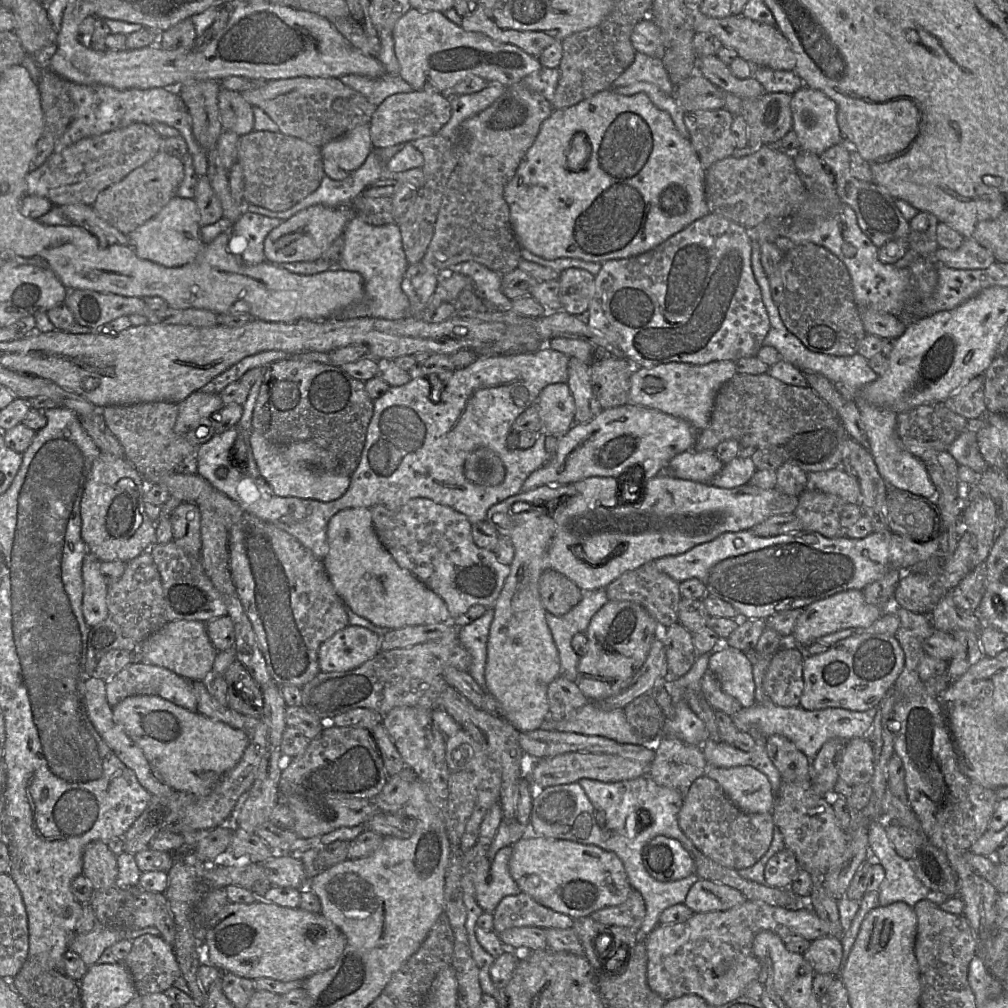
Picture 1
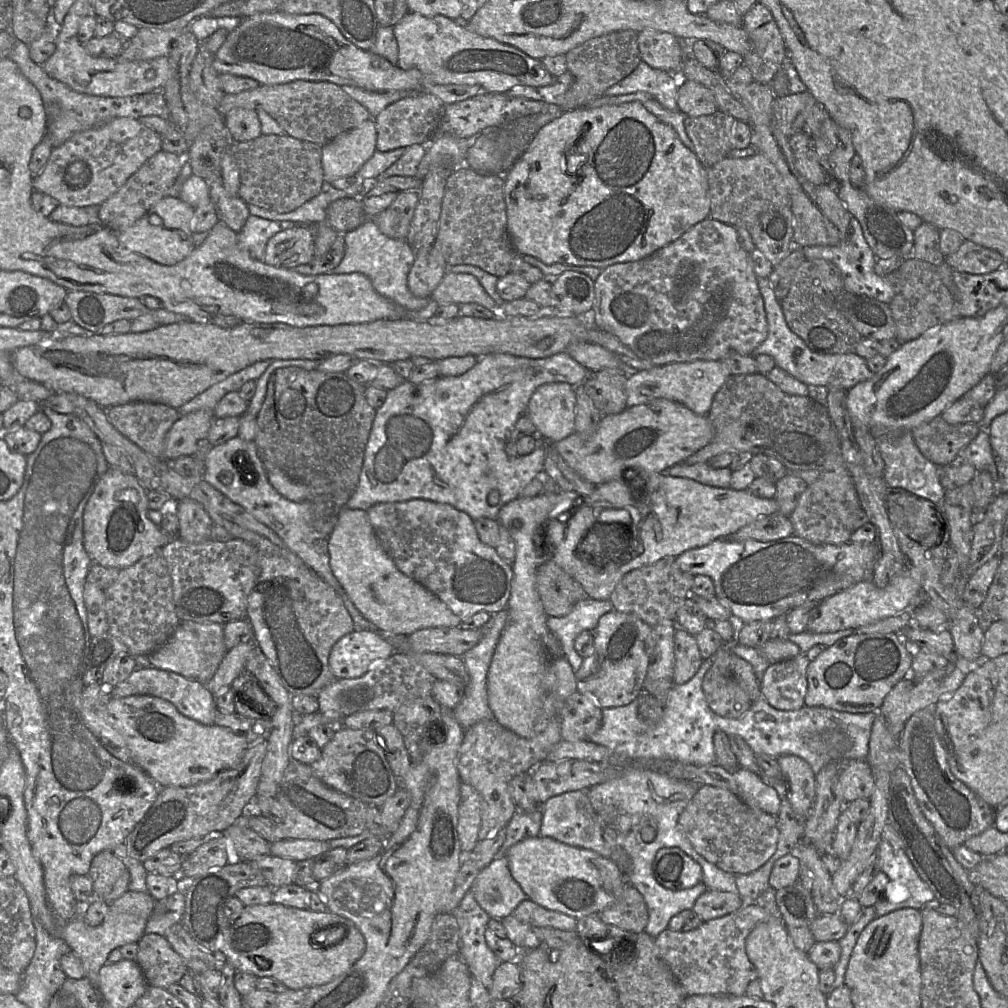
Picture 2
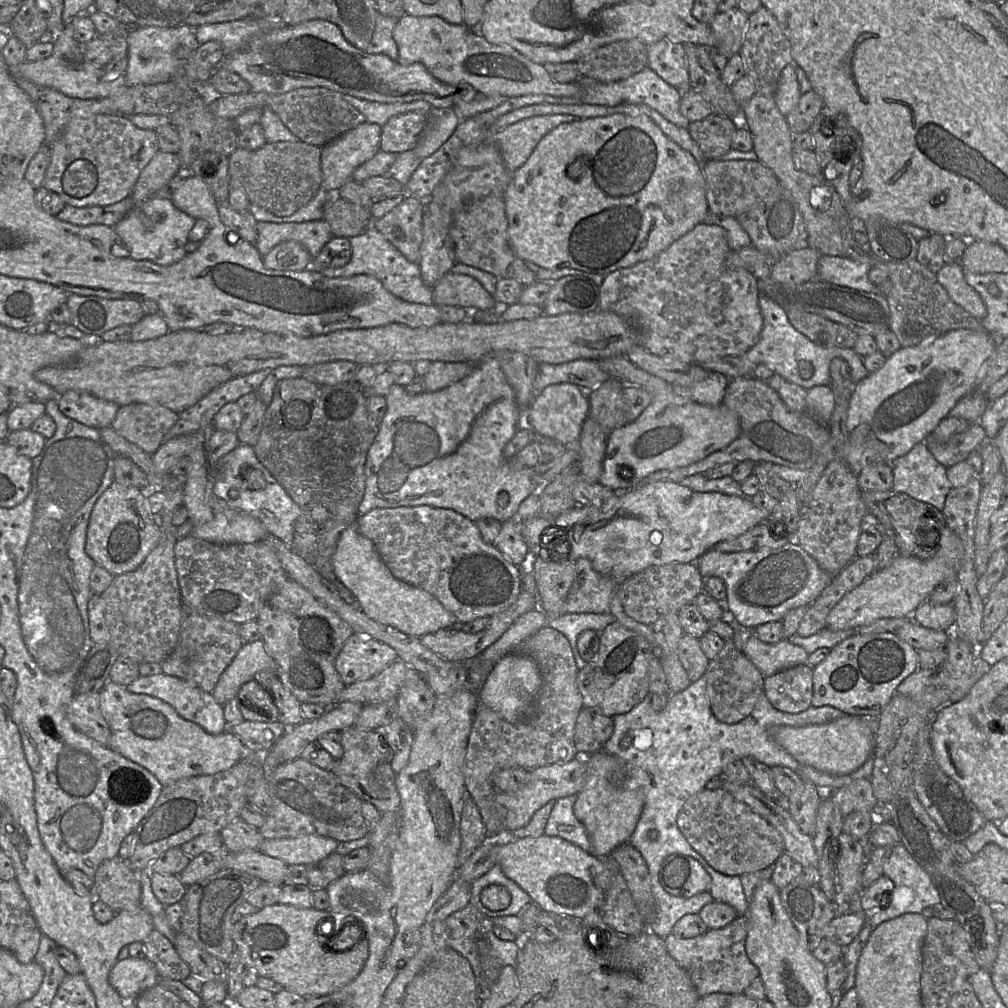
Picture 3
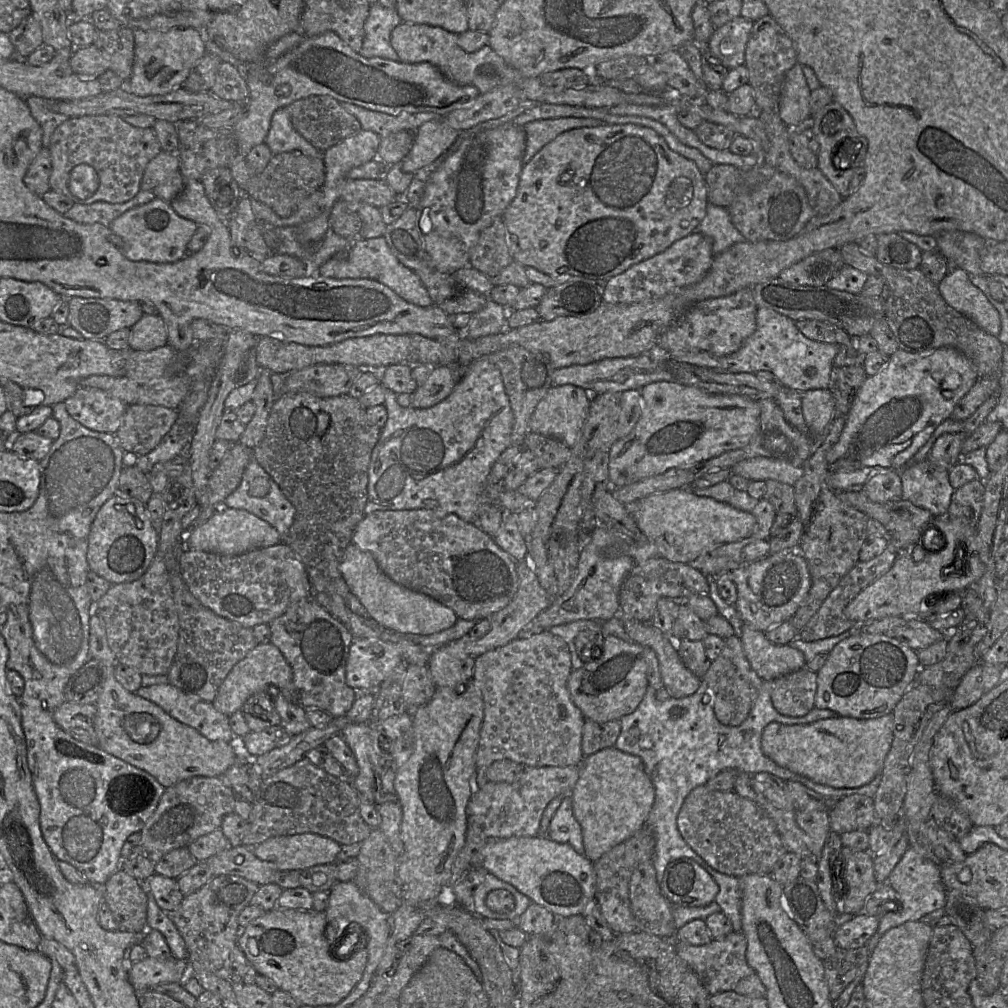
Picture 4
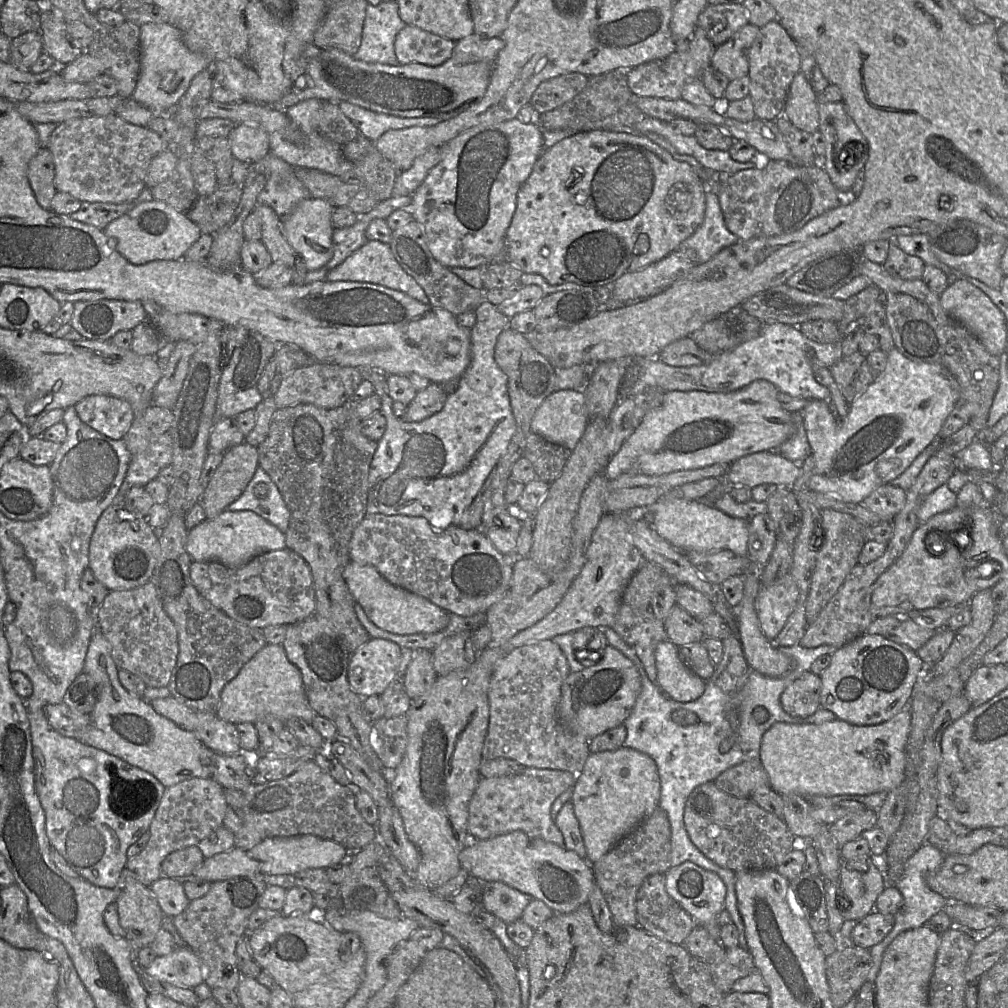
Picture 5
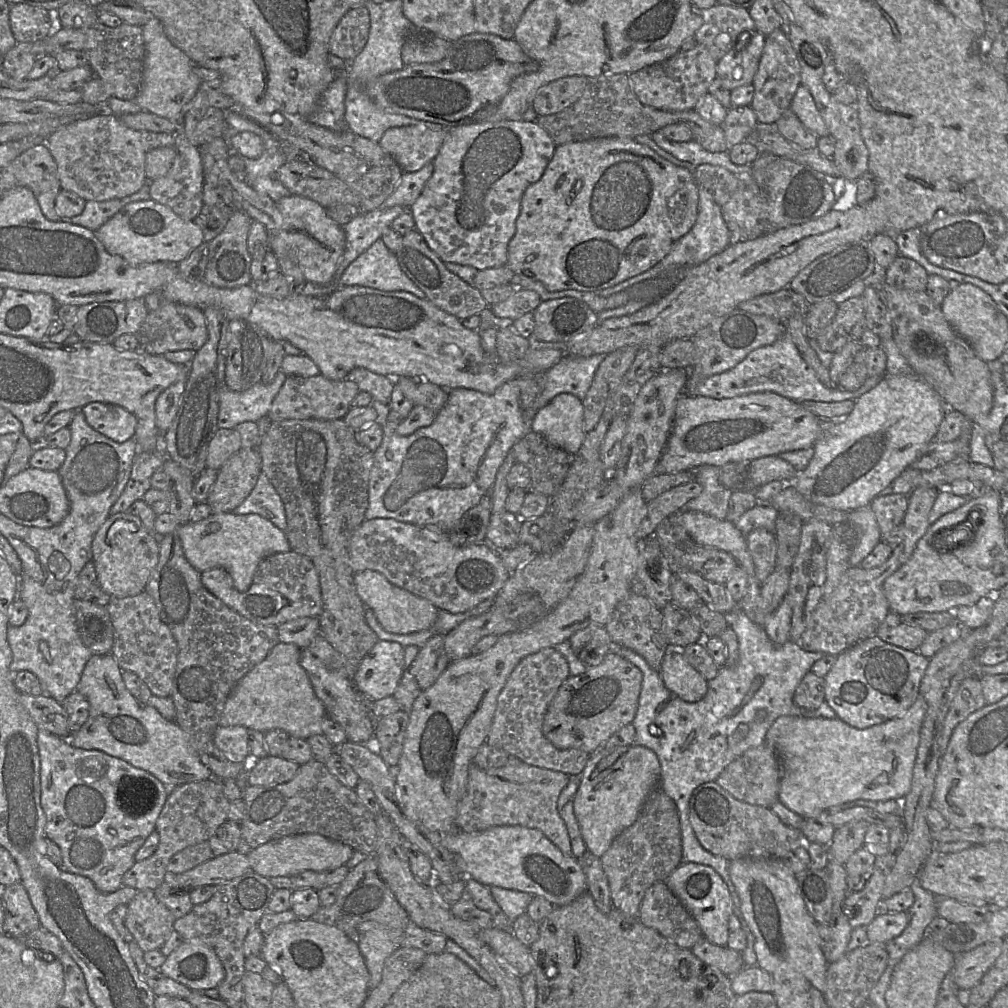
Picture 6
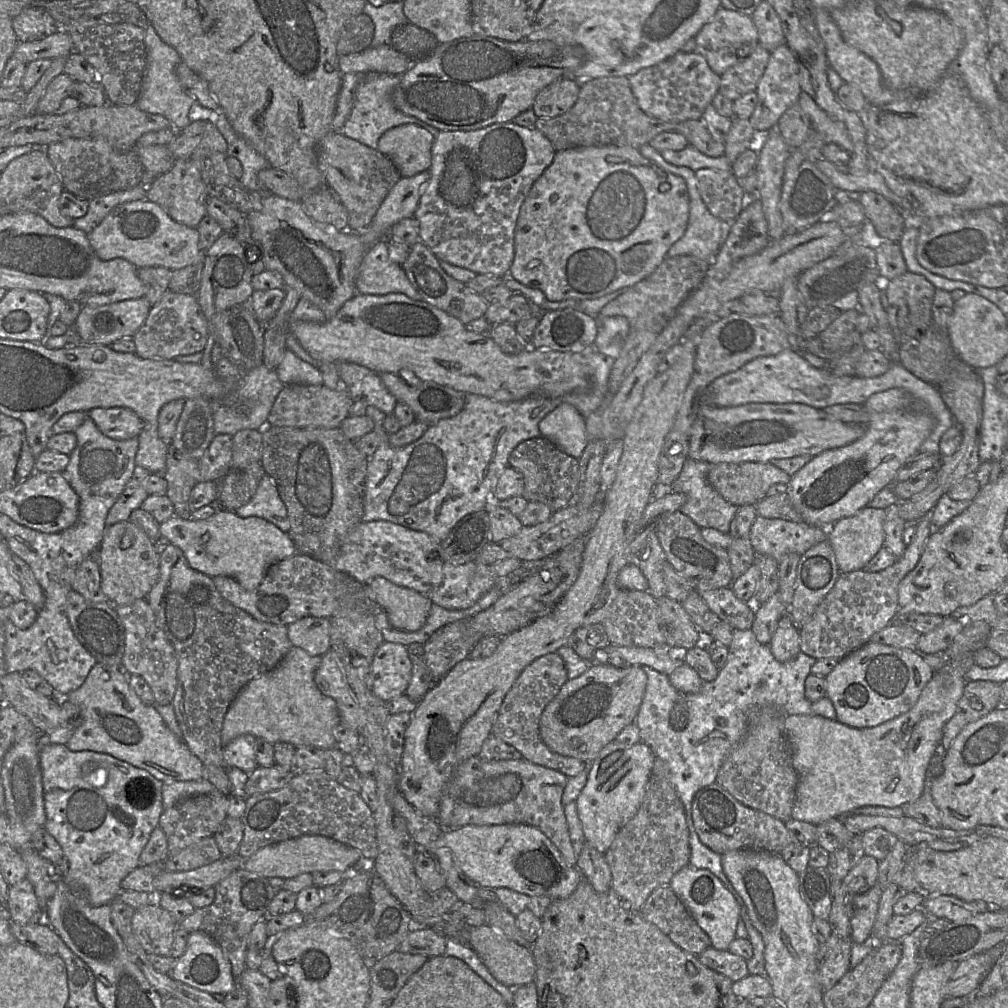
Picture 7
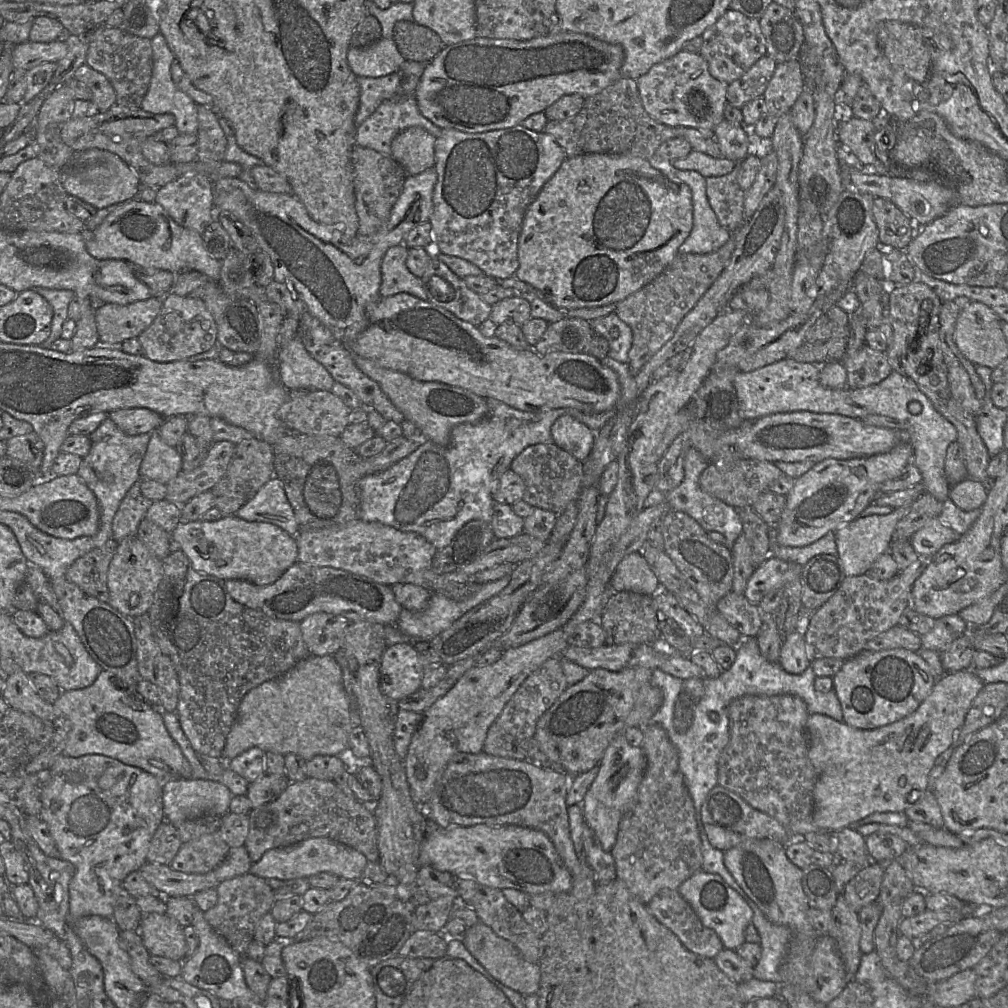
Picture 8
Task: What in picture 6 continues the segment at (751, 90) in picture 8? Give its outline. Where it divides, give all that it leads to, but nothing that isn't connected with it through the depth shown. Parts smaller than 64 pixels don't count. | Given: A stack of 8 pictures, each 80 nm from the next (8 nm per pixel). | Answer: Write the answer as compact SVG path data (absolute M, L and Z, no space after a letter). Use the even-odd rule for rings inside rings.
M758 30L749 32L750 39L744 49L735 47L716 62L717 76L729 91L752 84L763 52L765 37Z

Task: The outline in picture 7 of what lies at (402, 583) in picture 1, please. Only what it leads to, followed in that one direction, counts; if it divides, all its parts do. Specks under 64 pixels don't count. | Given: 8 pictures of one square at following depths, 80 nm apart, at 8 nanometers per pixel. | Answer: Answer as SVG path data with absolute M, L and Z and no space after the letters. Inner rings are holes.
M375 577L364 583L364 591L387 614L391 626L401 631L421 629L433 604L421 593L398 586L383 577Z

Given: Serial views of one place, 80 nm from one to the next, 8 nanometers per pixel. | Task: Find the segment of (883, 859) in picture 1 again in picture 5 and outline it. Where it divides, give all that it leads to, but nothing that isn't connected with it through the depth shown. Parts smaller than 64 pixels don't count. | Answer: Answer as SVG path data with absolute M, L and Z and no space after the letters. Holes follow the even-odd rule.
M925 842L920 848L906 861L902 877L896 882L895 887L901 892L904 904L894 914L895 922L890 933L877 945L872 946L870 950L872 958L872 967L870 979L874 981L879 970L883 954L893 939L900 933L924 926L934 915L943 911L948 900L940 894L934 892L926 883L926 875L938 870L944 862L945 855L932 844Z

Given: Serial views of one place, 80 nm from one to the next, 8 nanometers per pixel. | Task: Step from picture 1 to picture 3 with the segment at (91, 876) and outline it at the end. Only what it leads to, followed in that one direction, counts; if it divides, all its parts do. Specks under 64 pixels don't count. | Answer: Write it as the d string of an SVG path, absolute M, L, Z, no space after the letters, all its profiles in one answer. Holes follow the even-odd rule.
M119 856L103 861L94 875L94 895L115 913L140 906L141 884L128 860Z

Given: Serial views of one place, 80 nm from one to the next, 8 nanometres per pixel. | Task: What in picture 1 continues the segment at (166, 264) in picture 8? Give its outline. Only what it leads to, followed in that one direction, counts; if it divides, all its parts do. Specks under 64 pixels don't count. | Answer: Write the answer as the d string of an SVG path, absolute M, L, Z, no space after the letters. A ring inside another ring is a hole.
M173 197L161 211L129 233L129 246L136 255L165 267L179 267L195 260L204 248L199 211L194 199Z

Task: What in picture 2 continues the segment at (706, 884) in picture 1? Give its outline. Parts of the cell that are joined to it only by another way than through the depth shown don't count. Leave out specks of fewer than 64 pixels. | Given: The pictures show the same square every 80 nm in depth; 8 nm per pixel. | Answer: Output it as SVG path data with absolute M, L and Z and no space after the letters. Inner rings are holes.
M708 889L699 896L692 910L705 922L733 913L743 905L739 894Z

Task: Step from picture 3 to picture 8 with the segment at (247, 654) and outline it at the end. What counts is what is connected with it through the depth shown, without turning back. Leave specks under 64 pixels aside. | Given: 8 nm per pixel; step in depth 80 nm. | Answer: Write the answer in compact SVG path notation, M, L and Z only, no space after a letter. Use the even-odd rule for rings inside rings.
M308 656L283 675L265 681L246 693L226 738L222 759L229 761L252 747L282 755L293 753L306 761L317 755L338 756L349 748L349 734L355 726L360 726L360 716L344 687L340 664L334 656Z

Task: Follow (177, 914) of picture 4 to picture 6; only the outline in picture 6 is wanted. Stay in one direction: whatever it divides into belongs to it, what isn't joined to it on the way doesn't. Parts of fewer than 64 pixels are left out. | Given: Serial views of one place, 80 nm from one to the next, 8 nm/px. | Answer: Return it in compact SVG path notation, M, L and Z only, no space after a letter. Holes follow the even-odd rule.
M248 871L228 882L216 885L215 892L208 901L194 905L188 914L174 921L174 931L185 941L199 939L213 949L220 959L225 970L225 978L216 989L221 1000L229 1007L244 1001L243 975L246 960L243 952L244 941L249 931L267 913L274 890L268 878Z

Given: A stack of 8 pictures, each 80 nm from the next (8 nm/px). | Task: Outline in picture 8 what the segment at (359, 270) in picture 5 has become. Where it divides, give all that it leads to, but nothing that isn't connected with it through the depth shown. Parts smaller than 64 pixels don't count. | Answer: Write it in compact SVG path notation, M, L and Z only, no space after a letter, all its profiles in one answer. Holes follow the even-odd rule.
M404 244L389 248L381 261L381 298L407 293L421 300L427 300L427 294L420 278L415 276L406 266L408 247Z

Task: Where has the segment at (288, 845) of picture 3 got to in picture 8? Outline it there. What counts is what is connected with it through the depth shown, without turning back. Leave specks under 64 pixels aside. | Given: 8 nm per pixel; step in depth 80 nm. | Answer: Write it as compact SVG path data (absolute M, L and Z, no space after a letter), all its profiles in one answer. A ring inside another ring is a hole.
M317 837L266 851L259 861L252 864L249 873L264 879L287 881L327 872L339 878L359 881L367 864L367 858L356 849L327 837Z

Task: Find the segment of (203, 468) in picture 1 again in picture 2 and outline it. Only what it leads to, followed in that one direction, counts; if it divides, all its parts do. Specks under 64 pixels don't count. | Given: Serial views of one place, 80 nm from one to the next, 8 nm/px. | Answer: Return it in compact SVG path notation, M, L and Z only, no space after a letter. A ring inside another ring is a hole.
M238 436L231 438L227 442L217 446L209 446L204 454L204 471L203 479L214 487L216 473L219 477L222 474L227 474L229 478L236 478L240 482L243 478L239 472L237 465L243 457L252 459L256 470L263 469L259 464L261 462L255 441L246 441L240 439ZM240 455L236 461L236 456Z

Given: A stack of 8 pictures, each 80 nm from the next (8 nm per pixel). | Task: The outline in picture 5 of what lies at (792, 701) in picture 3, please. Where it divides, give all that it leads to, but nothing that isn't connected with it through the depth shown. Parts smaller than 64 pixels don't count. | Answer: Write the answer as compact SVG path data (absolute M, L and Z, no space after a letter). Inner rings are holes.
M807 671L781 694L783 709L791 716L808 717L820 708L821 678Z

